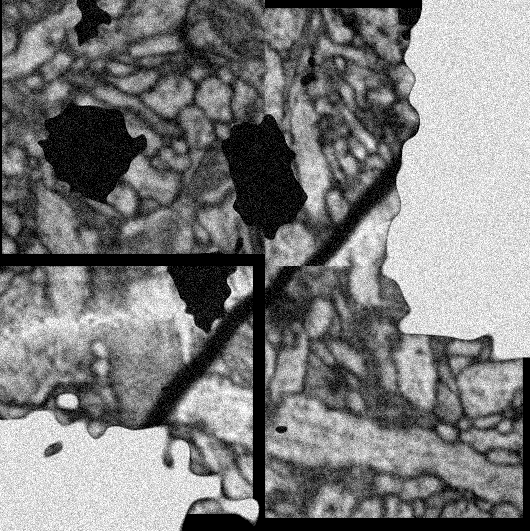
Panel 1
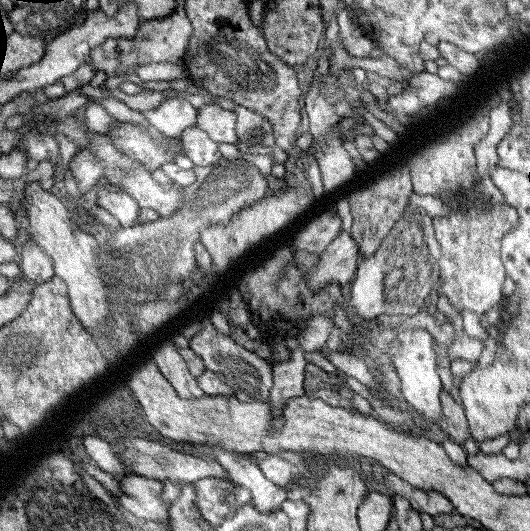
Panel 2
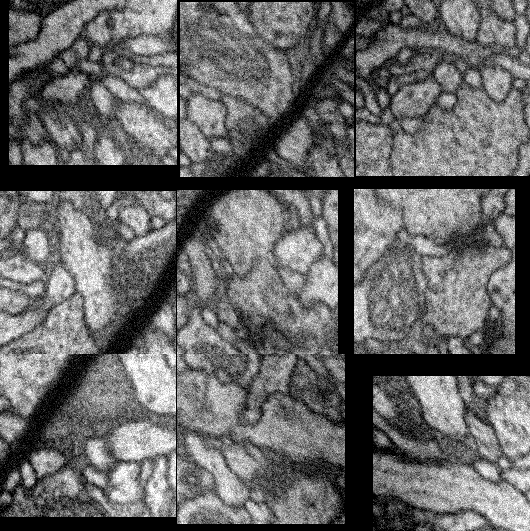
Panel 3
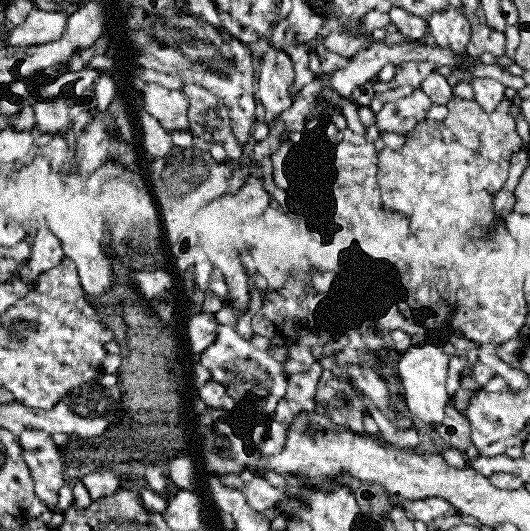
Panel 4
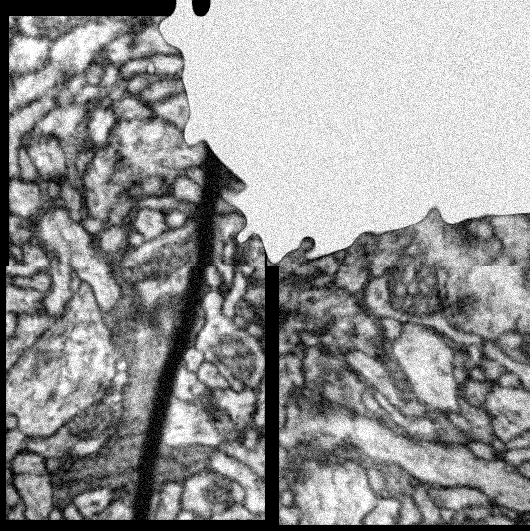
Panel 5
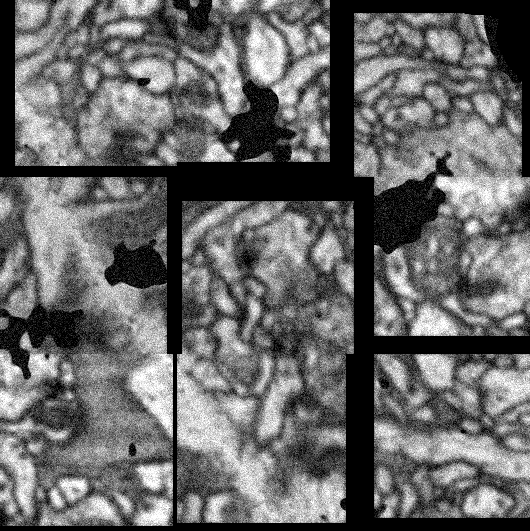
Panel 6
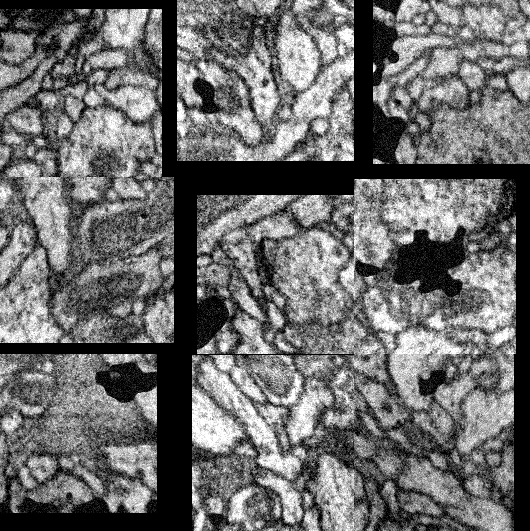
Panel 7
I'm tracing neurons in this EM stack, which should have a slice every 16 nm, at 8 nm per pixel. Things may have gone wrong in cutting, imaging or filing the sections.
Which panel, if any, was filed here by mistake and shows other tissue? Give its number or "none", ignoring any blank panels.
none

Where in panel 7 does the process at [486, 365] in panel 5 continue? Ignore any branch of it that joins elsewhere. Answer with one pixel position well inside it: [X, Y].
[483, 364]

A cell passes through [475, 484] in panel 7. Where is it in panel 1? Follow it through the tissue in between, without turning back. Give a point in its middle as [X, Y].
[502, 457]

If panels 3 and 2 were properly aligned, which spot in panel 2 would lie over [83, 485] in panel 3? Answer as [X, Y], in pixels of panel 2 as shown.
[81, 476]

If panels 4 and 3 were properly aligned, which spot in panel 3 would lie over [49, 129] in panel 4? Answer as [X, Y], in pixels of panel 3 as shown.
[64, 141]

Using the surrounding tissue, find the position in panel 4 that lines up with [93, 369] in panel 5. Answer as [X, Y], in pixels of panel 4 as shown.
[76, 345]

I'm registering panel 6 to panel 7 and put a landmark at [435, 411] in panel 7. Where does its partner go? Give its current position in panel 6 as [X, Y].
[458, 387]

